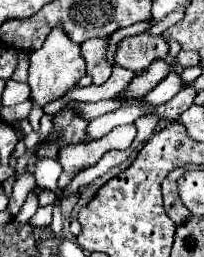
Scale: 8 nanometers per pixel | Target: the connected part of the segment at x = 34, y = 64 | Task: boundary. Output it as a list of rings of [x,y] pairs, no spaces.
[[[53,28],[51,34],[47,36],[43,48],[35,50],[31,54],[31,64],[29,64],[29,100],[33,104],[37,104],[39,108],[43,108],[45,104],[65,96],[73,86],[77,86],[79,78],[87,74],[87,68],[85,68],[85,60],[81,58],[81,46],[79,44],[73,44],[67,34],[61,30],[61,28]]]

